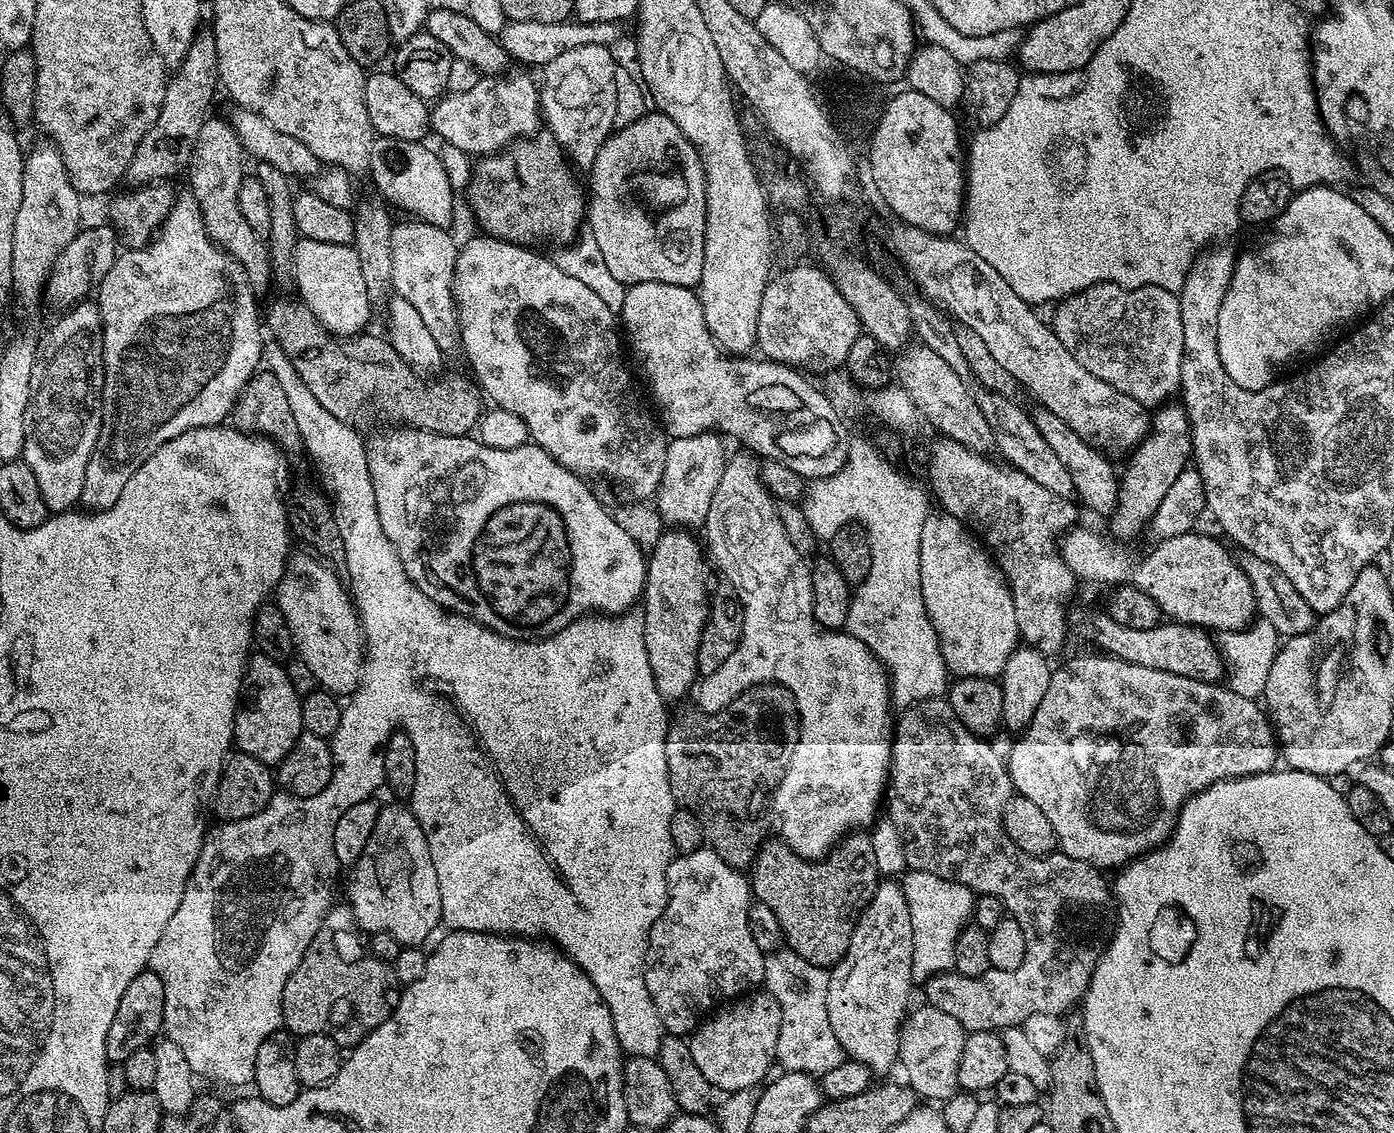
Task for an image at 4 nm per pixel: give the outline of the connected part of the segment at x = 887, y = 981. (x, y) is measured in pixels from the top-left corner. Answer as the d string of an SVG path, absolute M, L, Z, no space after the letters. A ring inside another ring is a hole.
M885 879L874 890L874 898L868 900L858 922L853 924L850 946L836 967L829 971L826 990L826 1014L830 1018L830 1030L834 1030L834 1038L838 1038L847 1059L864 1063L872 1074L888 1072L892 1067L895 1069L900 1058L900 1026L910 1011L908 991L914 988L912 953L913 929L906 898L895 879Z

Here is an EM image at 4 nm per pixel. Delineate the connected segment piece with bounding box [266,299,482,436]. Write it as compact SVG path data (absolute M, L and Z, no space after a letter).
M276 300L269 306L268 316L266 312L267 331L269 328L272 331L271 339L282 346L287 356L292 357L294 370L298 370L298 378L302 378L310 394L314 394L314 398L318 398L318 402L326 406L330 414L334 414L334 418L346 420L353 426L361 426L375 414L377 408L396 420L404 419L405 425L427 428L429 432L439 432L441 436L466 436L477 427L482 416L481 397L478 395L477 385L467 375L421 378L391 348L387 339L379 340L376 336L364 336L365 334L339 337L322 327L303 303L293 300Z

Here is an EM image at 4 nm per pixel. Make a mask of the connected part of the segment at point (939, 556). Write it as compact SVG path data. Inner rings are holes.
M943 510L933 511L922 526L920 547L922 600L926 614L940 639L944 664L953 677L973 676L987 680L999 677L1010 654L1021 643L1018 618L1014 618L1014 598L1008 579L1000 571L991 552L958 518Z

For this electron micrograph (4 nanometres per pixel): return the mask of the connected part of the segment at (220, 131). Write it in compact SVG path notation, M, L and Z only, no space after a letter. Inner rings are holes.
M209 118L205 120L202 130L198 130L198 138L192 147L192 158L186 165L186 177L188 176L188 184L190 194L198 202L200 213L202 214L202 222L206 226L209 238L212 243L220 249L221 252L228 253L229 257L248 276L248 282L253 289L261 290L273 279L274 273L272 263L268 257L267 243L258 235L254 234L254 230L250 230L246 218L242 218L242 210L238 207L238 186L242 186L246 169L244 169L244 160L246 161L246 153L243 146L239 142L239 136L235 132L231 123L227 119L215 120Z

